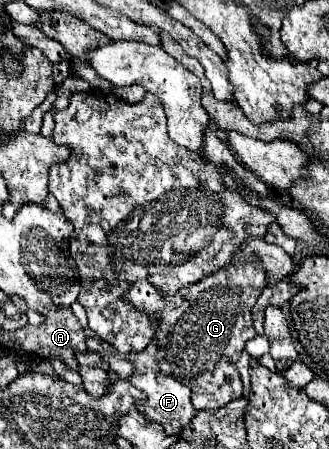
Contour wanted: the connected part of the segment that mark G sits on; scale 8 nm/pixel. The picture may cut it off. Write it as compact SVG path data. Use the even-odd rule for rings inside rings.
M258 260L256 264L232 262L196 284L180 288L172 296L166 292L162 294L160 288L150 286L148 282L136 282L122 298L136 310L144 310L146 316L156 320L156 338L142 352L126 356L126 360L134 364L134 374L142 374L148 368L172 374L178 382L184 382L190 386L190 390L194 390L196 410L218 410L220 406L240 398L242 382L236 362L246 340L256 336L252 326L252 308L264 286L266 272ZM200 294L204 294L208 300L204 306ZM158 348L168 348L170 352Z

